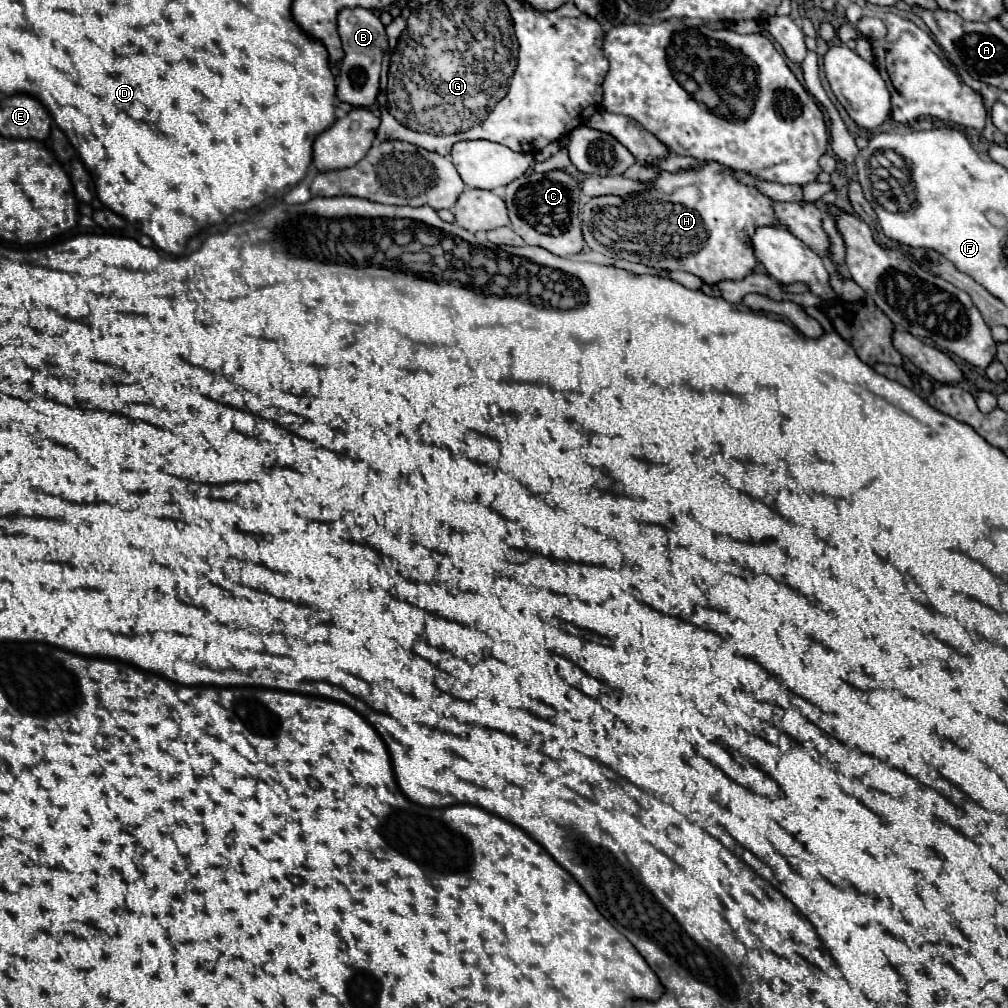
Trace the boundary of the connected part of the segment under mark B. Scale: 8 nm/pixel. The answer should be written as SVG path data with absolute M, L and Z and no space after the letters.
M342 8L338 14L338 32L342 38L344 58L338 74L336 96L352 106L372 106L378 96L382 56L388 48L388 38L382 20L366 8Z

